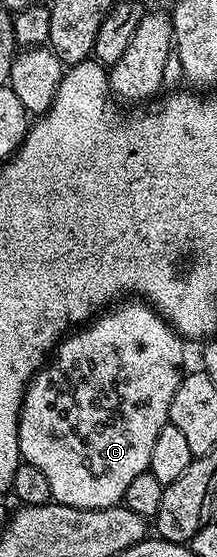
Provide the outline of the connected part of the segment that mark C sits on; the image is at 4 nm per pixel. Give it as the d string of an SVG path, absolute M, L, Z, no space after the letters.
M143 301L121 302L119 305L105 310L99 317L93 318L87 329L77 330L57 343L55 351L50 356L50 362L37 371L28 383L28 388L24 390L20 424L18 425L21 460L34 465L46 476L46 481L50 484L52 502L70 505L79 511L106 509L123 504L124 494L127 487L130 486L130 481L134 481L134 477L138 477L138 473L147 471L150 465L150 452L154 450L154 441L158 438L158 433L162 433L162 429L169 423L170 401L174 401L174 389L178 389L180 380L186 371L184 346L186 346L185 340L172 330L168 320L163 319Z

